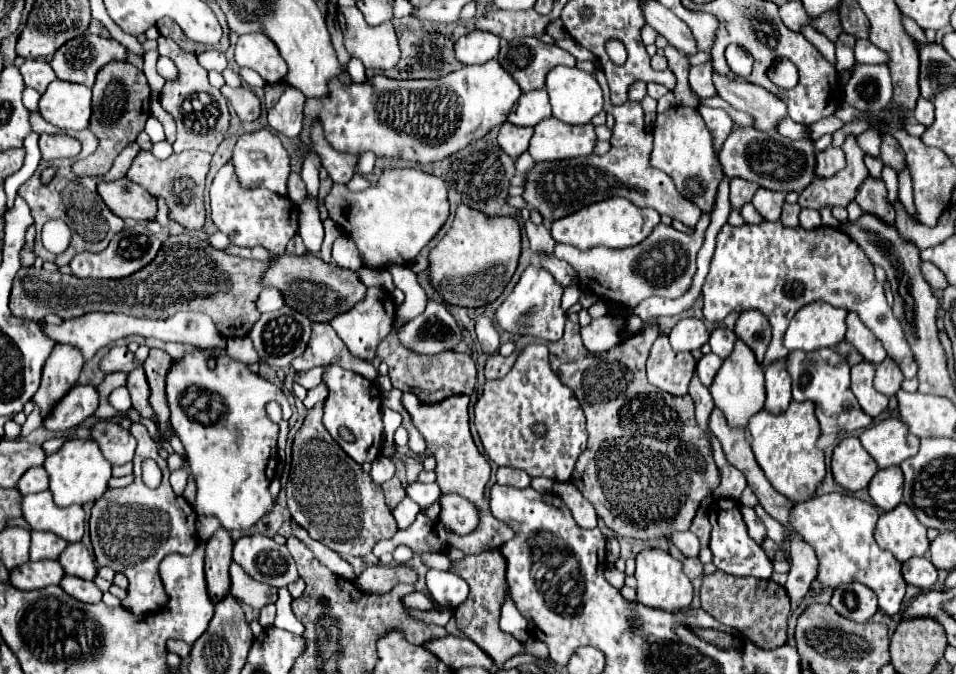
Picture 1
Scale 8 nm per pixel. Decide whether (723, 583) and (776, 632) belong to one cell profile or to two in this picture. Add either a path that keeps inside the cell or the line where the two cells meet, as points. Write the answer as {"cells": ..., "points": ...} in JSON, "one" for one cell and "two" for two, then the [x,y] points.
{"cells":"one","points":[[736,603]]}

